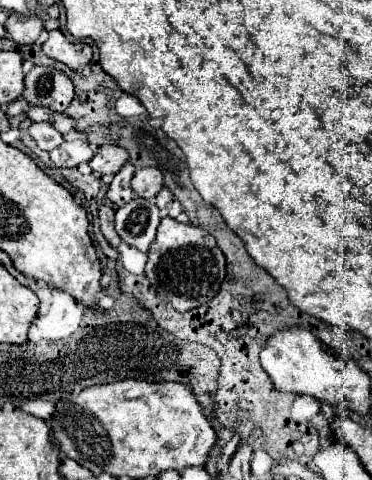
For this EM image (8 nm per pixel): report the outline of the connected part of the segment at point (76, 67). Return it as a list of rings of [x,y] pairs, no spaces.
[[[60,30],[50,32],[42,50],[46,56],[66,64],[74,72],[80,72],[80,68],[92,64],[92,48],[82,42],[70,42]]]

